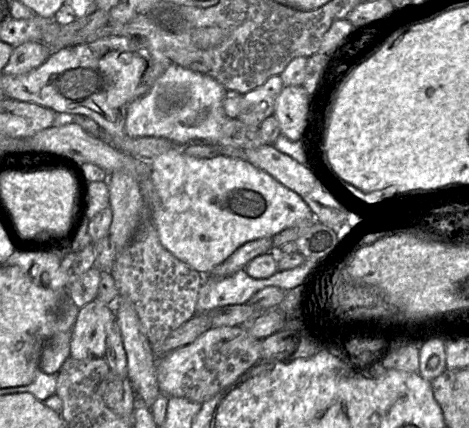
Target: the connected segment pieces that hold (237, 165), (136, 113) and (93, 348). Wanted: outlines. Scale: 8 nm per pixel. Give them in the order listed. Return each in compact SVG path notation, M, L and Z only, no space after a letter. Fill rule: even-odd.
M170 150L151 161L151 171L156 192L156 206L151 210L151 218L159 240L176 258L203 275L211 273L244 243L273 237L294 223L313 218L313 212L298 193L240 158L221 154L213 158L198 158Z
M172 63L157 78L146 94L138 97L128 105L125 132L131 137L163 137L178 144L188 144L194 139L217 141L219 143L220 129L225 117L227 117L223 109L226 91L226 88L212 77Z
M97 299L82 307L73 328L70 357L75 360L105 357L106 326L115 319L114 306Z

